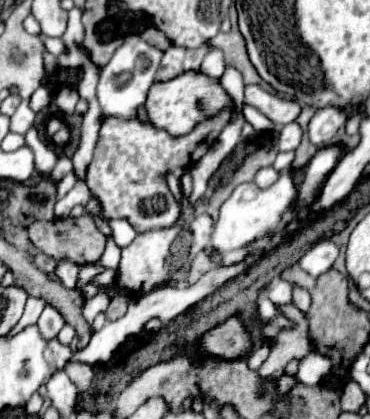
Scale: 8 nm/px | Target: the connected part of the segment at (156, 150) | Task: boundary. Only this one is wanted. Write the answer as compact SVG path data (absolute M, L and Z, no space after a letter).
M234 106L222 108L214 116L196 124L184 136L172 136L150 122L120 122L118 118L104 118L94 158L86 172L86 184L90 192L108 202L110 216L128 220L138 234L154 228L174 226L180 218L182 206L168 190L162 174L172 172L174 168L192 168L216 142L220 130L230 122L232 110Z

